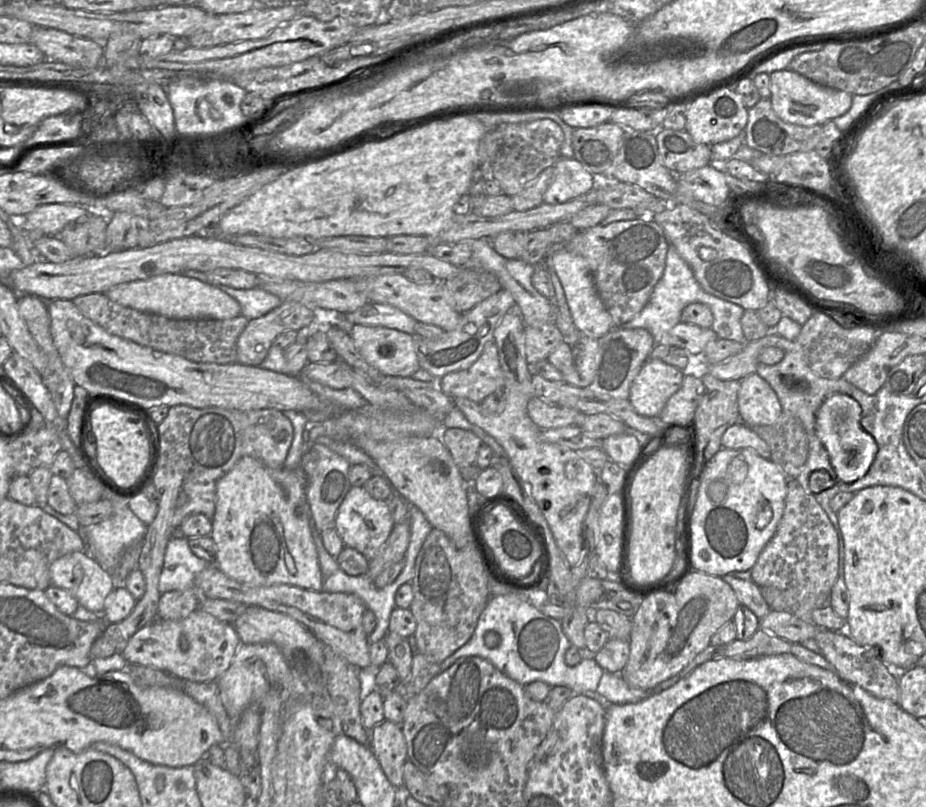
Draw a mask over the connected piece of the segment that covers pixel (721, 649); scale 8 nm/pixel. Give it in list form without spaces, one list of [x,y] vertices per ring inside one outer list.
[[[759,628],[748,640],[737,640],[721,645],[709,645],[689,662],[681,678],[697,666],[713,659],[753,659],[783,653],[791,653],[792,643]]]

